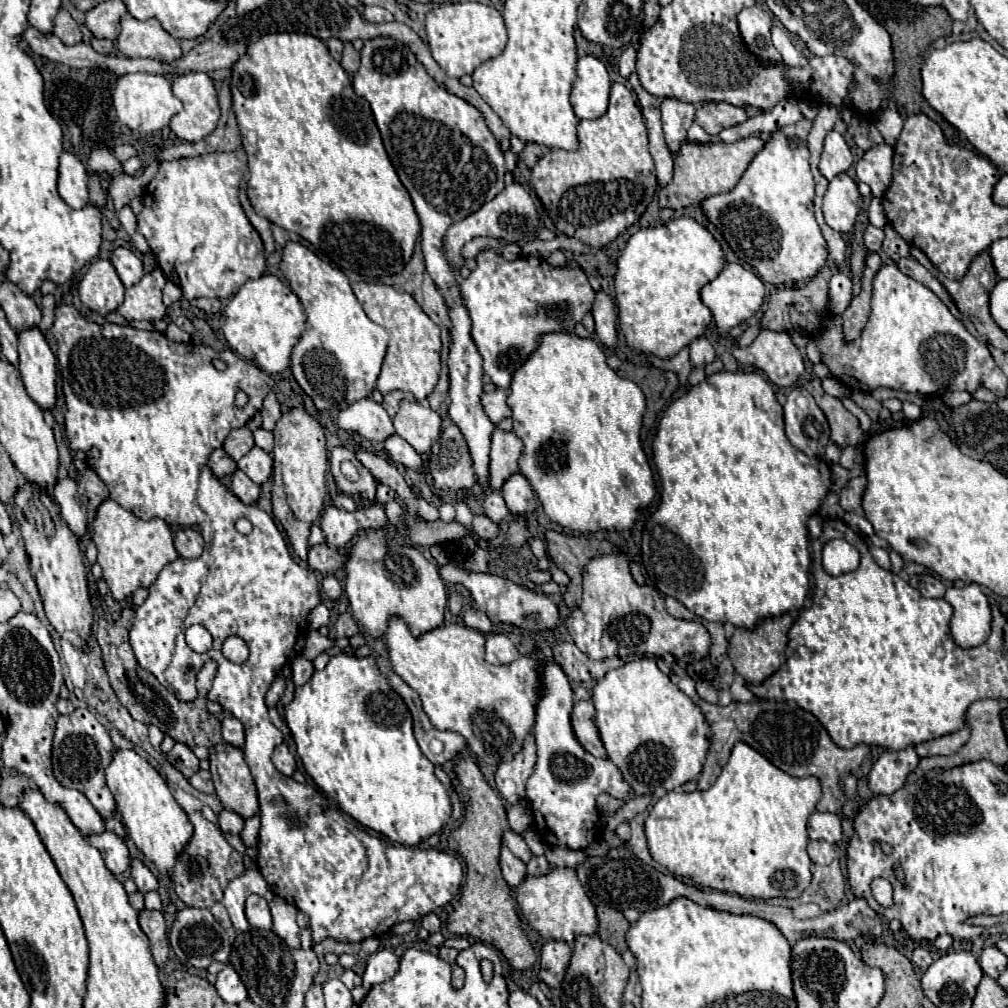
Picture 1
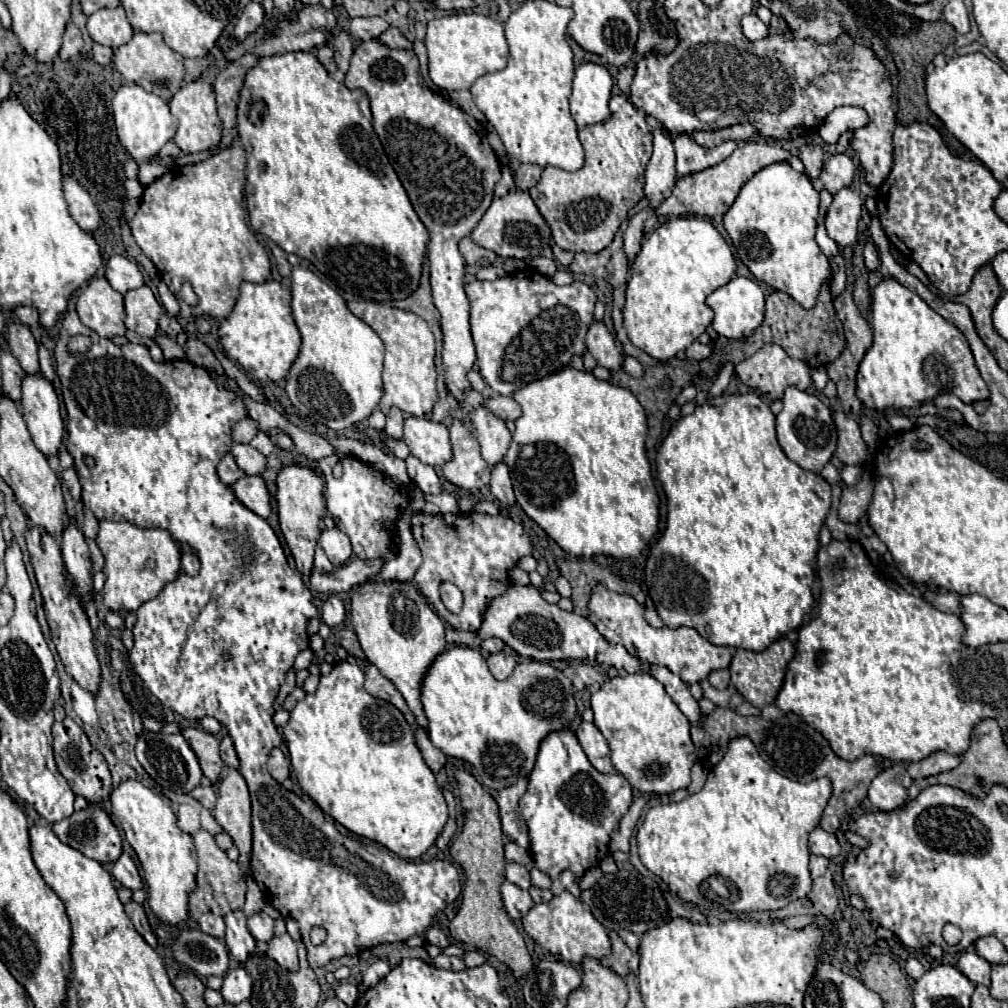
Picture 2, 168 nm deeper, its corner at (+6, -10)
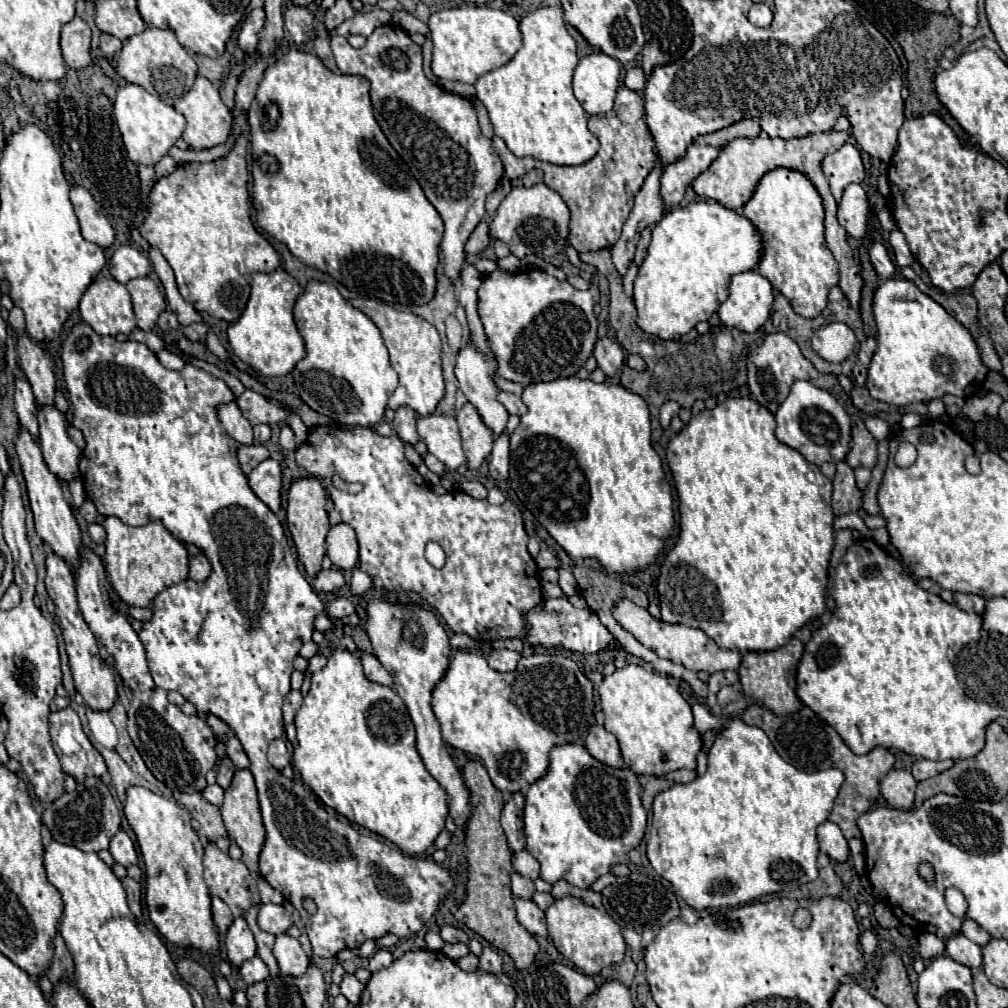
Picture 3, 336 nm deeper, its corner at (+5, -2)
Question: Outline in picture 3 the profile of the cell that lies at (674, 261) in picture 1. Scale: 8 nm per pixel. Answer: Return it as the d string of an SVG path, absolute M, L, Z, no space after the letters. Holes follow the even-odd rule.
M694 200L686 206L678 206L662 216L652 230L652 242L648 256L644 258L638 278L634 282L634 304L638 310L638 324L648 334L664 340L674 340L688 334L698 322L708 320L718 306L728 298L728 284L734 274L748 272L758 266L762 258L762 234L742 214L722 206L714 200Z

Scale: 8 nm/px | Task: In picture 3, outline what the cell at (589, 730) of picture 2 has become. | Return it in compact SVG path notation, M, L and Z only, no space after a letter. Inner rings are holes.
M592 726L586 736L586 748L588 752L602 764L612 768L622 768L622 754L618 748L618 740L614 734L606 732L604 726Z

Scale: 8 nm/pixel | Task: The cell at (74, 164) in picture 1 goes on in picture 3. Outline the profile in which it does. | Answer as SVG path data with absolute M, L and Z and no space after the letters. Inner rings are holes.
M74 186L70 190L70 202L80 220L82 236L100 248L110 248L114 242L114 228L102 214L100 206L94 202L92 194L82 186Z

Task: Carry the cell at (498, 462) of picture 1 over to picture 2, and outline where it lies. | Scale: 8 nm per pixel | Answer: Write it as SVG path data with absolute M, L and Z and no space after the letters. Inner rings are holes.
M485 408L471 412L471 424L481 446L481 458L493 468L509 450L511 432L505 428L505 422L495 418Z

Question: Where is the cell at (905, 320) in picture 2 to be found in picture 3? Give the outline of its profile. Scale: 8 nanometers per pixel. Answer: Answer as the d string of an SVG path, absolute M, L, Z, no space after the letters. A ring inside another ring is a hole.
M902 276L886 280L874 296L874 320L878 326L878 350L872 358L866 380L866 388L870 390L872 398L892 406L906 406L910 402L930 402L946 394L968 398L982 386L988 370L982 364L982 356L972 334L956 318L952 318L938 302L920 292L914 282Z

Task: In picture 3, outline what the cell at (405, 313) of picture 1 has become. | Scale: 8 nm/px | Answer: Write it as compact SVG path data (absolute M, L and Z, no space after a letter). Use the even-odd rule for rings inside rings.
M354 298L354 300L350 300L350 304L358 310L362 310L378 326L378 330L382 332L384 344L390 352L392 368L400 376L400 384L398 384L396 392L390 396L388 406L394 410L398 406L410 406L418 412L418 416L432 414L436 410L438 402L444 398L444 378L442 378L442 366L440 366L442 342L440 342L436 328L430 322L426 322L424 318L420 318L416 314L400 312L380 300Z

